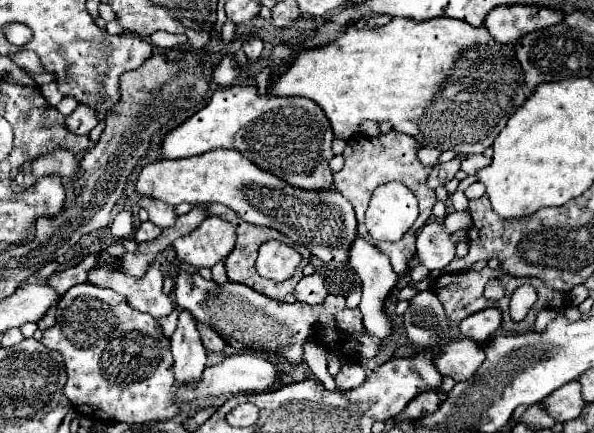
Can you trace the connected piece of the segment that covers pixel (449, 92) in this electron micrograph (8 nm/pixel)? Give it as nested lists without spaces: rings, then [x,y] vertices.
[[[396,17],[388,25],[376,29],[356,29],[350,25],[342,37],[318,49],[300,49],[300,41],[302,37],[272,49],[272,69],[282,67],[292,53],[296,53],[296,59],[288,65],[286,73],[270,83],[270,93],[286,97],[300,95],[316,101],[328,115],[334,135],[340,139],[350,139],[360,133],[360,123],[370,119],[376,123],[390,121],[394,131],[412,135],[422,147],[434,147],[440,151],[452,149],[464,155],[484,153],[506,127],[512,117],[512,107],[516,111],[526,101],[524,75],[514,55],[514,47],[494,41],[486,27],[472,27],[460,19],[438,17],[416,23]]]

